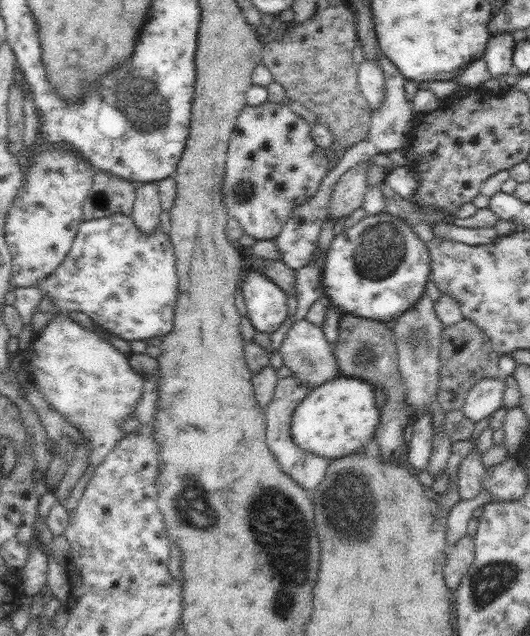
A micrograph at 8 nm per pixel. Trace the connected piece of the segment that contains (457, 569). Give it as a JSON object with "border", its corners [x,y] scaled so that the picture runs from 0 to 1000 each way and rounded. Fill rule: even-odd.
{"border":[[[883,838],[866,846],[862,855],[847,857],[842,865],[840,915],[847,925],[862,925],[874,904],[894,882],[894,844]]]}

